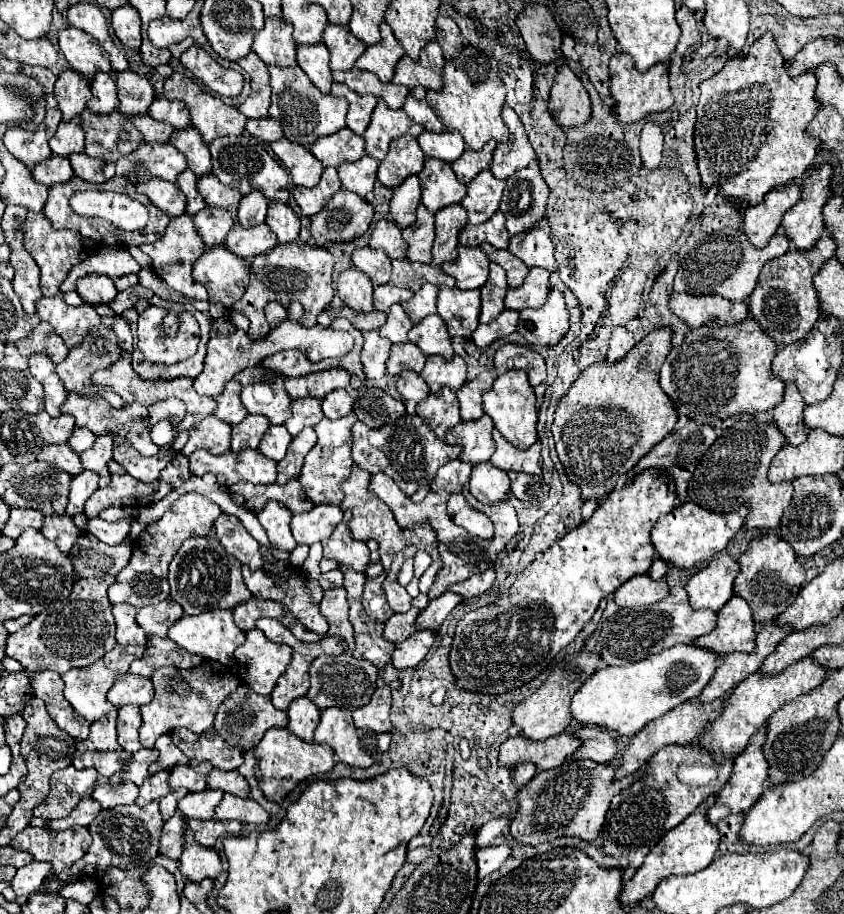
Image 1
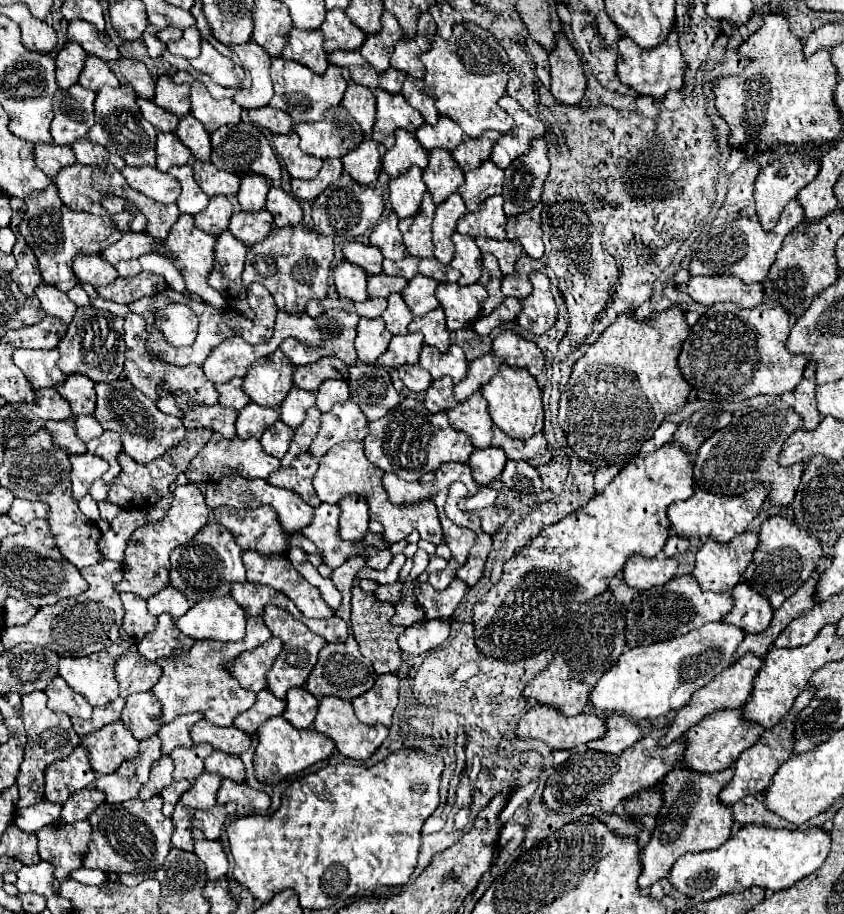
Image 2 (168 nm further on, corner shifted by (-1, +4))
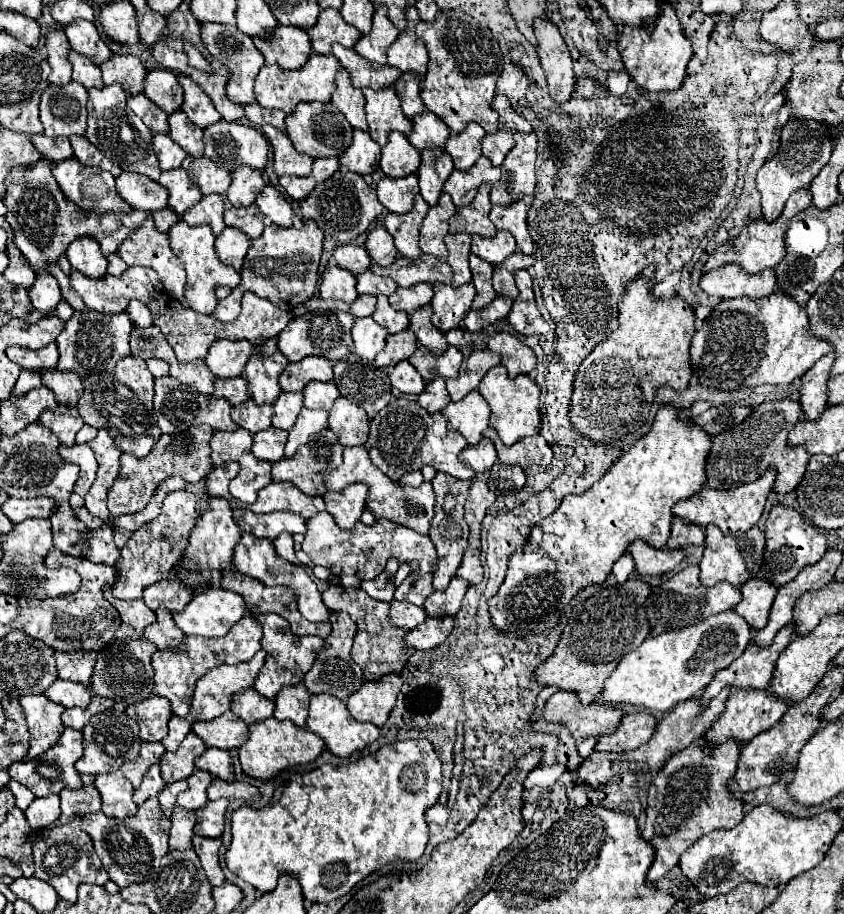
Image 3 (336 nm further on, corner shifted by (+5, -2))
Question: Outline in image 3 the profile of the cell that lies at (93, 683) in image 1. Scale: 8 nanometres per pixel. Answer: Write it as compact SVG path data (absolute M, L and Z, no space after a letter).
M82 651L82 653L56 653L58 663L58 677L66 681L74 681L86 685L86 689L96 695L92 689L92 669L96 661L96 651Z

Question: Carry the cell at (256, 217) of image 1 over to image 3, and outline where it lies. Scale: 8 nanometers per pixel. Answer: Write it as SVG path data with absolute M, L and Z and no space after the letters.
M242 165L232 173L232 185L230 185L226 197L234 207L248 207L256 201L258 193L264 189L264 185L266 183L264 183L260 171L254 171L254 169Z

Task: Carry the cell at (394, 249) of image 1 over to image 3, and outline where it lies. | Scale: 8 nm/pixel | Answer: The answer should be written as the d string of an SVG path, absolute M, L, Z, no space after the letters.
M376 225L366 239L366 251L372 257L374 263L386 267L390 265L396 257L398 257L398 249L394 245L394 239L390 237L390 233L386 231L384 225Z

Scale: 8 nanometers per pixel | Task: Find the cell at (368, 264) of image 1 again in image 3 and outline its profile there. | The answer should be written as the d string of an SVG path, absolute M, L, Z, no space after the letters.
M340 245L340 247L334 249L332 257L334 257L338 267L342 267L342 269L354 273L354 275L360 275L360 273L368 271L370 263L372 263L370 255L360 245Z

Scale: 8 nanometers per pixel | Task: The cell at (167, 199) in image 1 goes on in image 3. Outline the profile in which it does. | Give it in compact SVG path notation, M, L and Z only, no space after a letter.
M122 173L116 179L116 189L124 201L128 201L134 209L142 211L158 211L168 207L168 193L166 187L158 185L144 175L136 173Z

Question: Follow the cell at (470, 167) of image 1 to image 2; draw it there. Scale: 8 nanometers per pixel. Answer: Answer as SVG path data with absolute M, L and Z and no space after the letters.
M484 131L476 139L468 137L452 151L452 157L460 165L462 171L474 171L476 167L480 167L480 163L484 159L490 157L492 145L498 137L500 137L500 133L496 133L496 131Z

